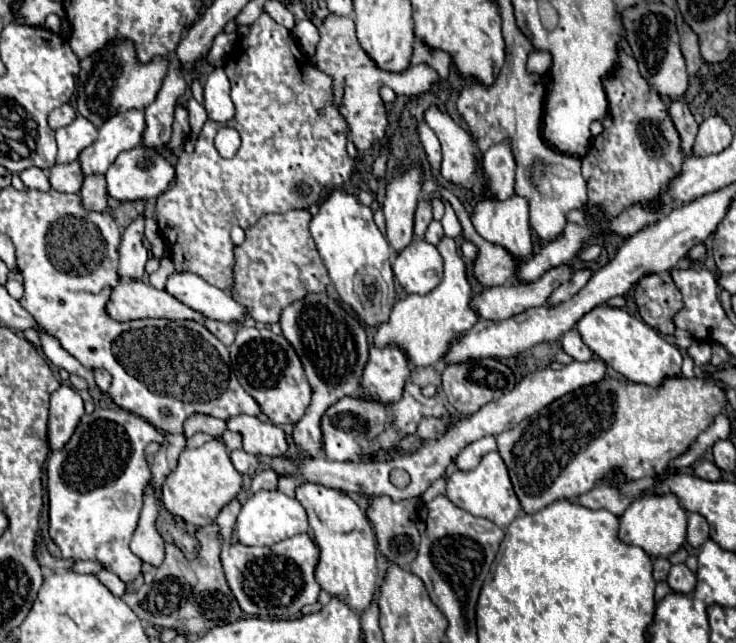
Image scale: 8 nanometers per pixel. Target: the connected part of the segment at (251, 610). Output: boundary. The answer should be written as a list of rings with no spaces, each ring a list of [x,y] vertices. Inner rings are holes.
[[[297,534],[273,546],[251,548],[231,542],[221,552],[223,570],[233,596],[241,610],[257,618],[289,620],[301,616],[301,608],[319,600],[319,584],[315,580],[315,566],[319,562],[319,548],[311,534]]]

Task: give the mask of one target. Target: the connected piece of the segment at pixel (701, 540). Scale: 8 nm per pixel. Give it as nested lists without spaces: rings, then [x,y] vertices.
[[[689,514],[687,522],[687,542],[693,548],[699,548],[709,540],[709,524],[701,514]]]

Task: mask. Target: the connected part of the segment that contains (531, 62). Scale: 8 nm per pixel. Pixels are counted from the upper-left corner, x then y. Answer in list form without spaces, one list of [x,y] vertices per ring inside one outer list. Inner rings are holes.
[[[532,50],[527,61],[527,69],[531,73],[547,74],[551,70],[551,54],[547,50]]]

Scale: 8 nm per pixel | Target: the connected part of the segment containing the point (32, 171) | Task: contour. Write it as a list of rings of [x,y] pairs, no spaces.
[[[29,168],[29,170],[21,172],[19,178],[21,178],[23,184],[25,184],[27,188],[31,188],[31,190],[39,190],[39,192],[51,190],[49,178],[47,178],[47,174],[45,174],[41,168]]]

